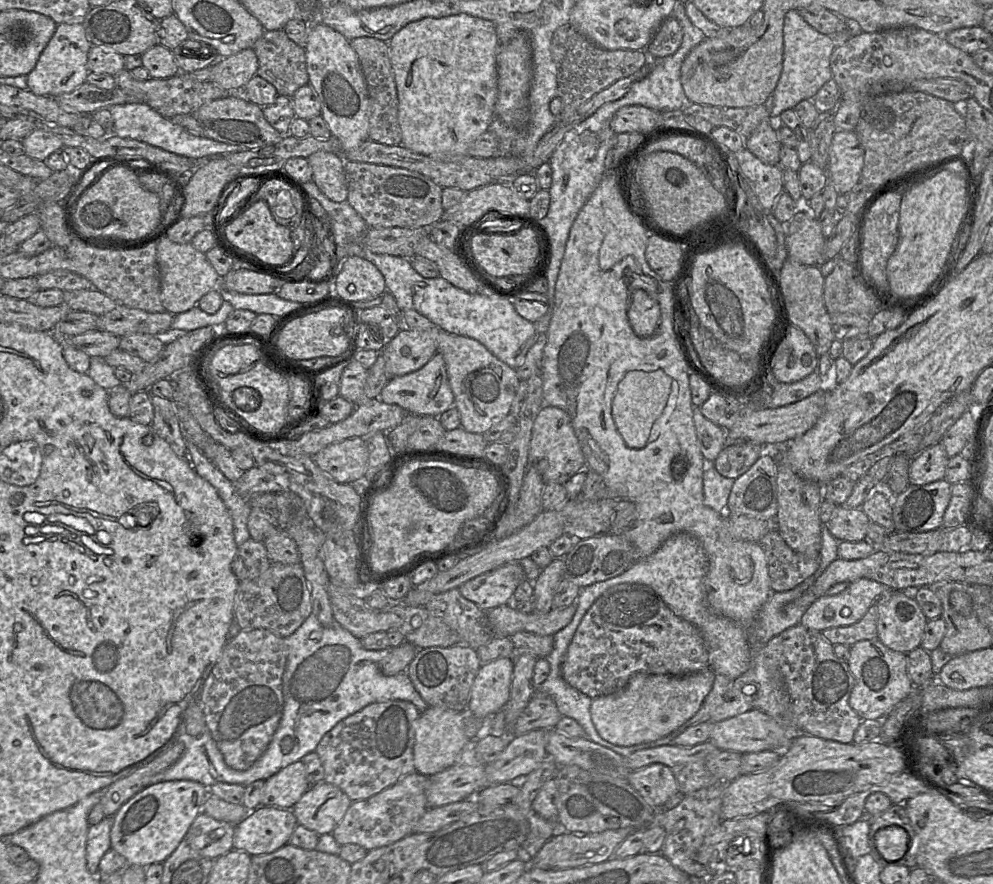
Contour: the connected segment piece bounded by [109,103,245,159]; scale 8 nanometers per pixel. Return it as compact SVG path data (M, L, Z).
M146 103L115 105L109 111L114 120L114 134L118 137L145 142L180 156L196 159L245 151L239 146L228 145L206 137L194 136L184 128L174 124L171 119L160 115Z

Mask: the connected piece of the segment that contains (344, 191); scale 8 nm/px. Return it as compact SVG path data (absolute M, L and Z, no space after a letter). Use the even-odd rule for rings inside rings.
M317 151L307 158L313 173L313 181L322 193L334 202L348 197L347 178L342 154Z

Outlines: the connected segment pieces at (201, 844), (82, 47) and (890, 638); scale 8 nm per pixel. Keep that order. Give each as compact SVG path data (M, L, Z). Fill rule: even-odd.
M201 812L184 839L202 856L215 860L233 849L235 826Z
M61 23L42 52L35 68L27 75L28 89L39 96L56 97L70 93L86 82L88 52L92 43L81 23Z
M913 590L893 591L876 602L878 603L877 632L879 641L893 651L905 654L920 647L928 621L913 598L913 593L909 594L908 591Z

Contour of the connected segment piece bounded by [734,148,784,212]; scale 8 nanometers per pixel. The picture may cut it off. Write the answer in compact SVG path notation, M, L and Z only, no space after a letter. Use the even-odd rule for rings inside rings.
M746 148L734 154L741 174L754 187L762 208L771 212L777 198L784 190L783 168L780 165L763 163Z

